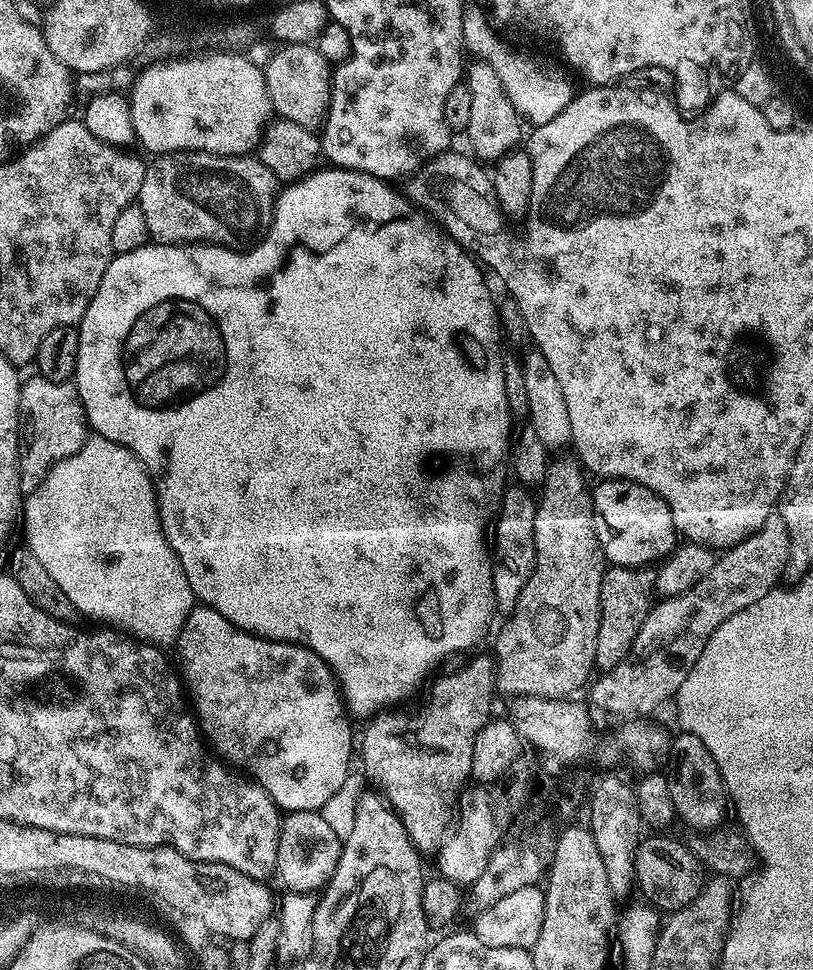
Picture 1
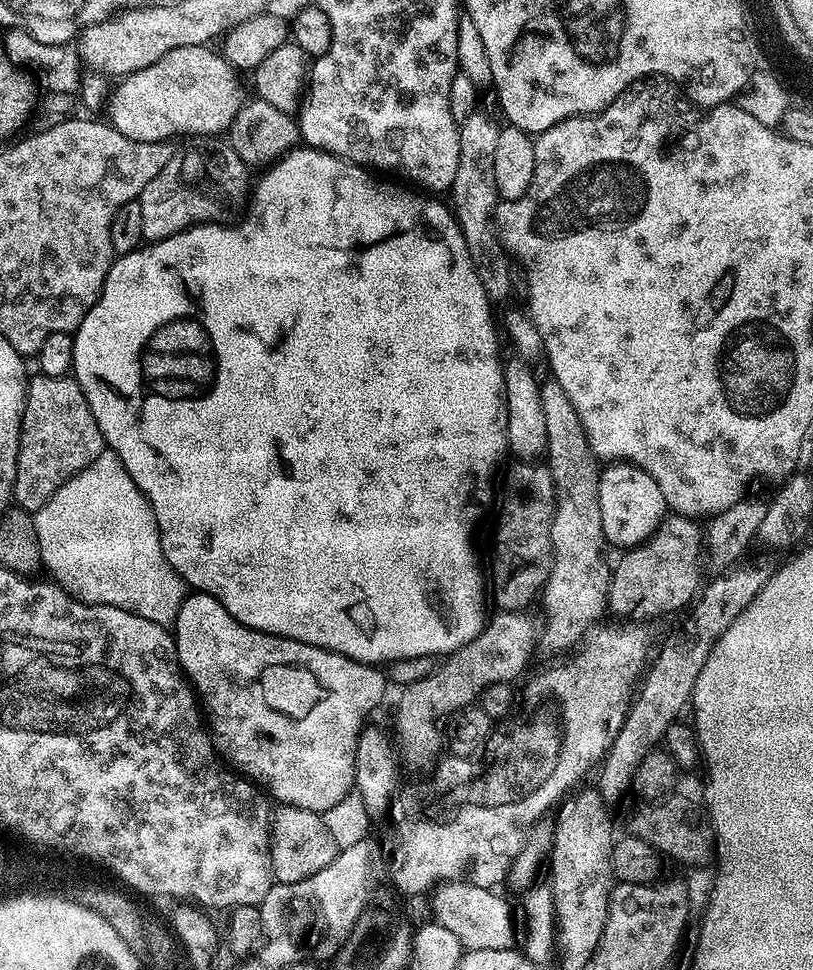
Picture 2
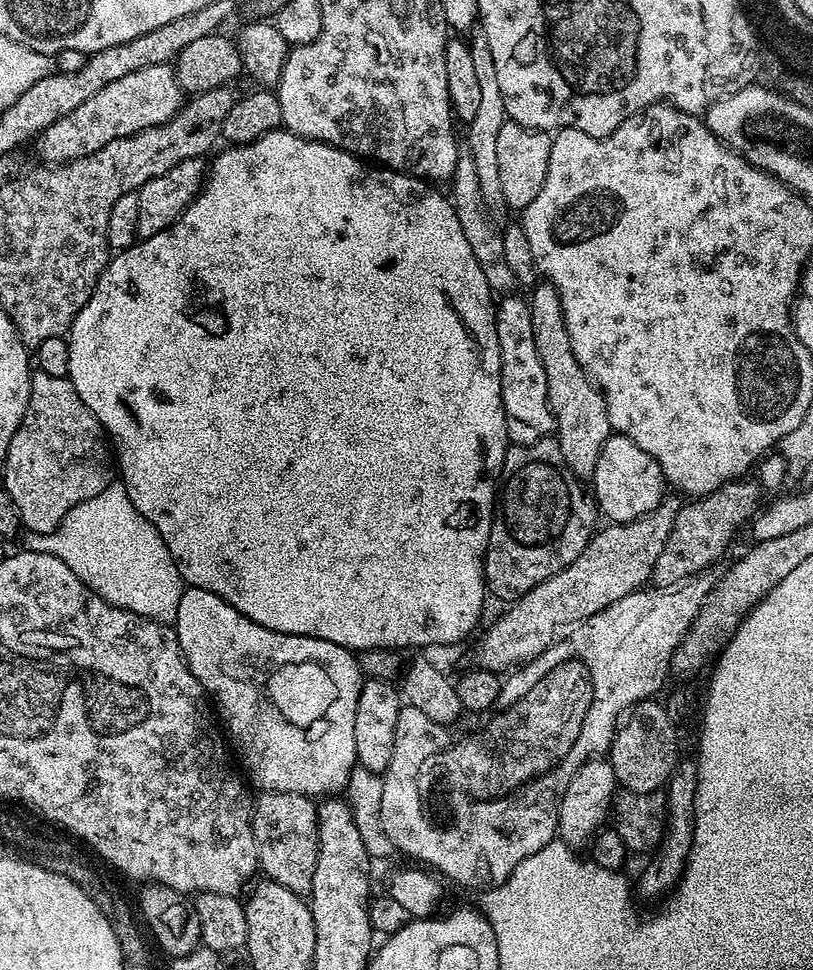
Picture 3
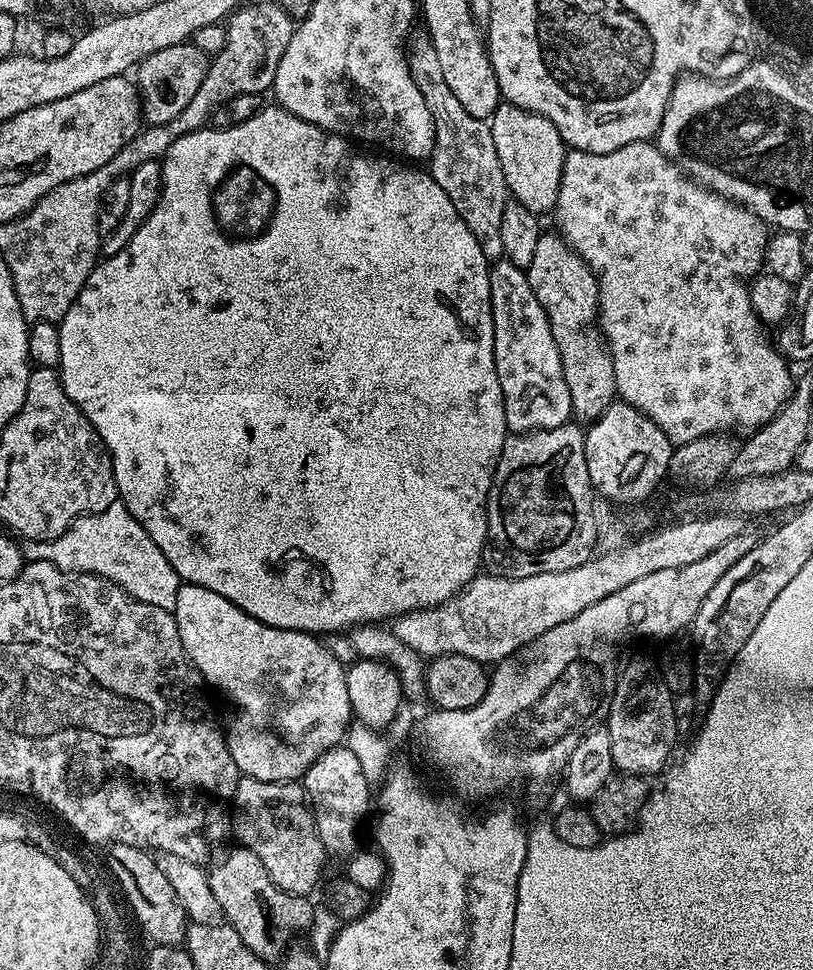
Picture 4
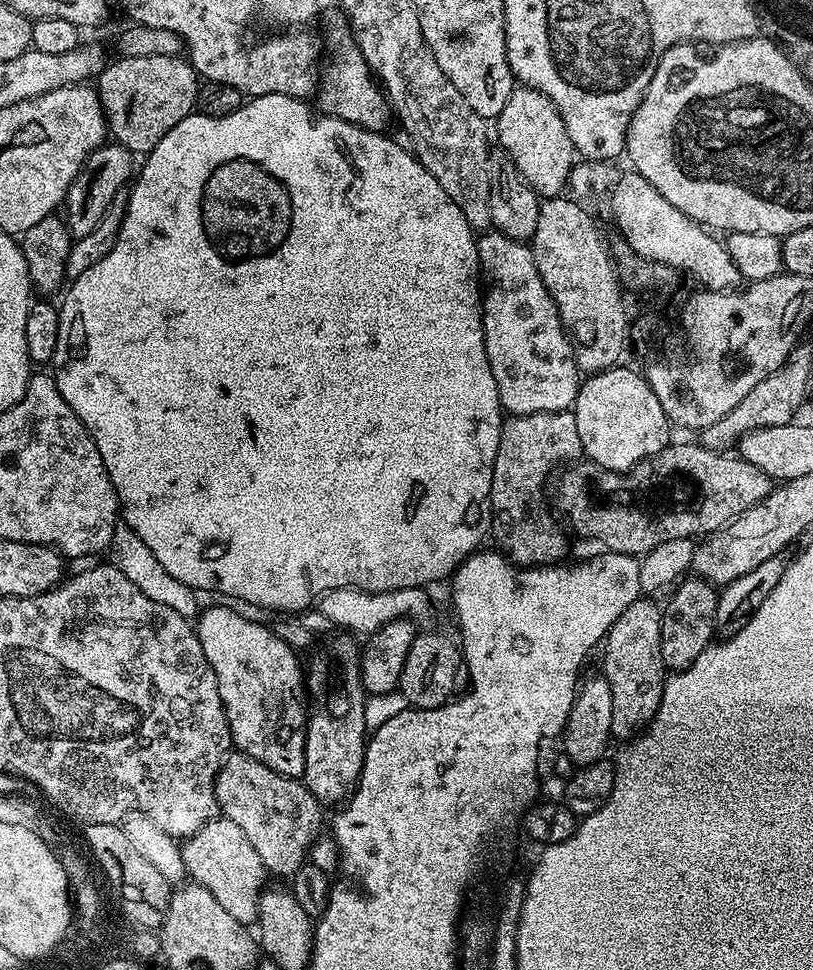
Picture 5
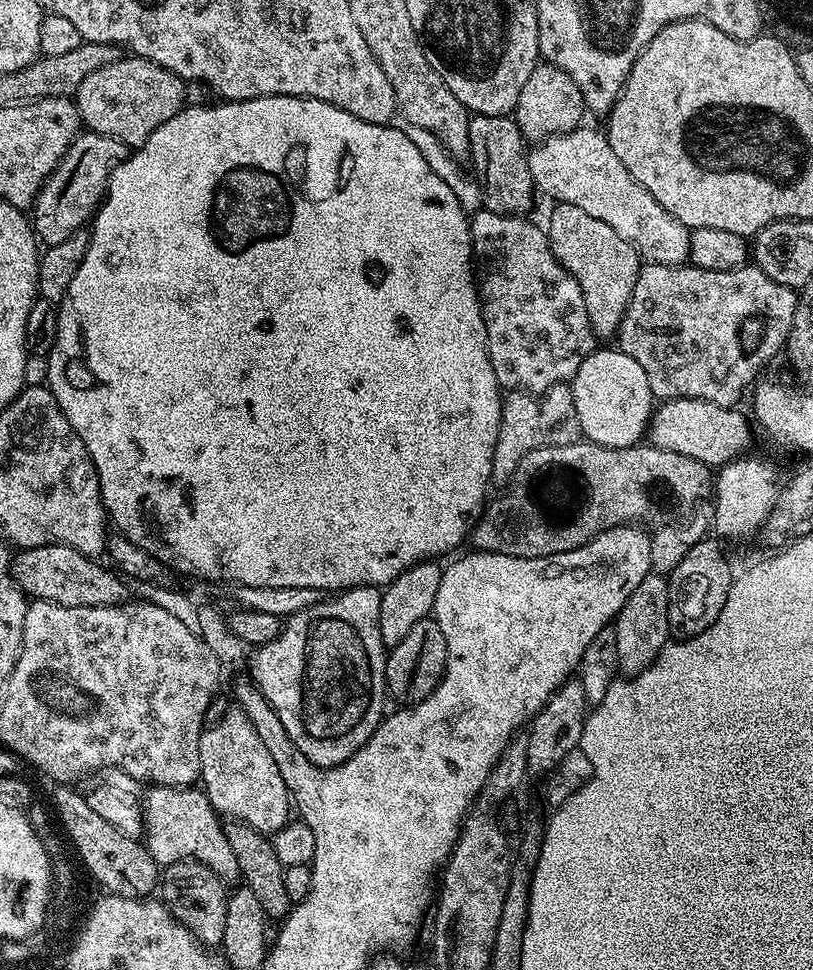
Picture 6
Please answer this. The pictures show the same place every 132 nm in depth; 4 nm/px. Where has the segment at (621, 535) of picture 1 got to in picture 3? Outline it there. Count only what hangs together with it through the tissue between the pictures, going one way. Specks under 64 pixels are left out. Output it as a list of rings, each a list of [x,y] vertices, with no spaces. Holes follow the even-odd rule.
[[[619,434],[609,436],[602,446],[602,454],[598,454],[598,466],[591,474],[590,483],[596,491],[601,510],[613,524],[625,524],[653,512],[660,505],[665,491],[663,488],[666,488],[658,462],[654,462],[654,458],[650,458],[642,446]]]

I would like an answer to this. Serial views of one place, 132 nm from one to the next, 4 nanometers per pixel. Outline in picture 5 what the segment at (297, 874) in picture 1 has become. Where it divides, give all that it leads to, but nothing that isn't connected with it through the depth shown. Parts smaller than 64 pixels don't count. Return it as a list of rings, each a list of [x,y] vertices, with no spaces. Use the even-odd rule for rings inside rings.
[[[233,751],[224,759],[224,765],[220,767],[220,773],[216,776],[216,803],[219,811],[230,822],[236,823],[246,833],[246,838],[254,850],[258,850],[258,858],[262,858],[265,869],[276,876],[291,878],[308,860],[308,851],[317,836],[321,835],[320,801],[310,794],[310,790],[299,779],[291,776],[284,776],[281,772],[270,770],[262,762],[250,758],[242,751]]]

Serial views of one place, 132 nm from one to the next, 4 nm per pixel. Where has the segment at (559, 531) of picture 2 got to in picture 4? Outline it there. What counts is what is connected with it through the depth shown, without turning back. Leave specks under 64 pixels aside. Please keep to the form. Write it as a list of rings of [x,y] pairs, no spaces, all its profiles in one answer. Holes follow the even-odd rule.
[[[545,231],[538,238],[534,259],[526,269],[530,290],[534,290],[534,298],[542,302],[542,310],[546,310],[546,318],[550,318],[550,330],[554,330],[554,342],[558,342],[558,358],[562,358],[562,374],[570,390],[573,417],[580,422],[595,422],[617,399],[614,362],[598,323],[600,287],[590,265],[566,243],[563,236],[552,232]]]

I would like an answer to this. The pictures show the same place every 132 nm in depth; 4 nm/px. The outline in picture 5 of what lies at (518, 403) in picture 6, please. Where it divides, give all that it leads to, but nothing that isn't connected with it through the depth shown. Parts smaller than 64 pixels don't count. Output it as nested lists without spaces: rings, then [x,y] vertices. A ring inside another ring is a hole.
[[[575,411],[543,412],[529,416],[509,415],[500,428],[498,454],[494,458],[492,471],[492,519],[491,539],[496,539],[495,547],[507,556],[513,564],[525,568],[538,568],[545,564],[559,564],[568,552],[569,533],[556,525],[554,517],[544,505],[544,479],[553,475],[552,468],[559,469],[569,462],[581,459],[584,447],[578,438],[578,422]]]

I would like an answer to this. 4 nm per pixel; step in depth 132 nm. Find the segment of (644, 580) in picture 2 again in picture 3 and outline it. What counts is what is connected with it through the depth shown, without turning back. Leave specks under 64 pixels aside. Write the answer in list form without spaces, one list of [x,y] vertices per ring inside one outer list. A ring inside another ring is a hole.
[[[748,479],[732,480],[710,494],[681,503],[678,514],[670,526],[666,544],[662,546],[662,552],[658,554],[658,560],[652,566],[650,578],[655,587],[675,587],[713,567],[712,563],[727,550],[728,543],[732,540],[732,531],[744,519],[747,521],[761,505],[762,487],[759,479]]]

